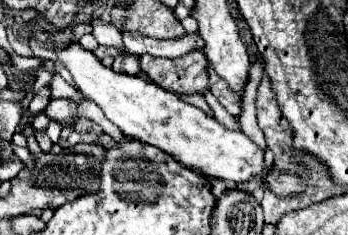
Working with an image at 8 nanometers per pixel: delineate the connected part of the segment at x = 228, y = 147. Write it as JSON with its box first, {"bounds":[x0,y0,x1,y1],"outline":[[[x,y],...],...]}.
{"bounds":[19,20,305,196],"outline":[[[35,20],[25,22],[19,28],[19,36],[25,40],[35,40],[43,48],[55,52],[59,62],[73,76],[75,88],[83,96],[91,98],[103,110],[103,114],[115,126],[119,126],[121,132],[129,138],[157,146],[163,152],[171,154],[175,160],[179,160],[183,166],[201,170],[207,176],[221,178],[225,182],[245,182],[253,176],[261,176],[267,188],[279,196],[293,196],[305,190],[305,184],[299,176],[283,174],[279,170],[265,170],[263,150],[259,150],[257,144],[253,144],[243,132],[227,130],[215,118],[207,116],[203,110],[183,102],[177,94],[159,88],[147,78],[115,72],[113,68],[103,66],[101,60],[91,50],[85,50],[79,42],[69,42],[63,48],[59,48],[53,42],[51,32],[43,30]]]}

